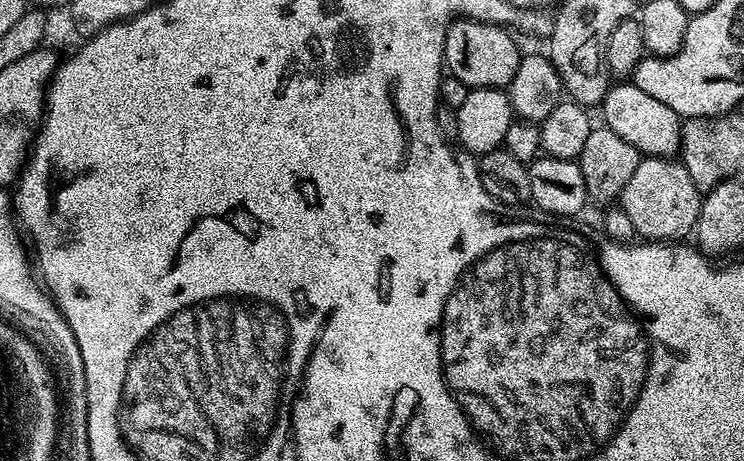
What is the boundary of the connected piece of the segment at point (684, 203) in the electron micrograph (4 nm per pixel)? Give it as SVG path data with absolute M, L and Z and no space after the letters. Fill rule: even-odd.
M643 157L618 198L635 233L650 242L672 242L687 237L684 235L695 229L703 200L683 161L673 157Z

